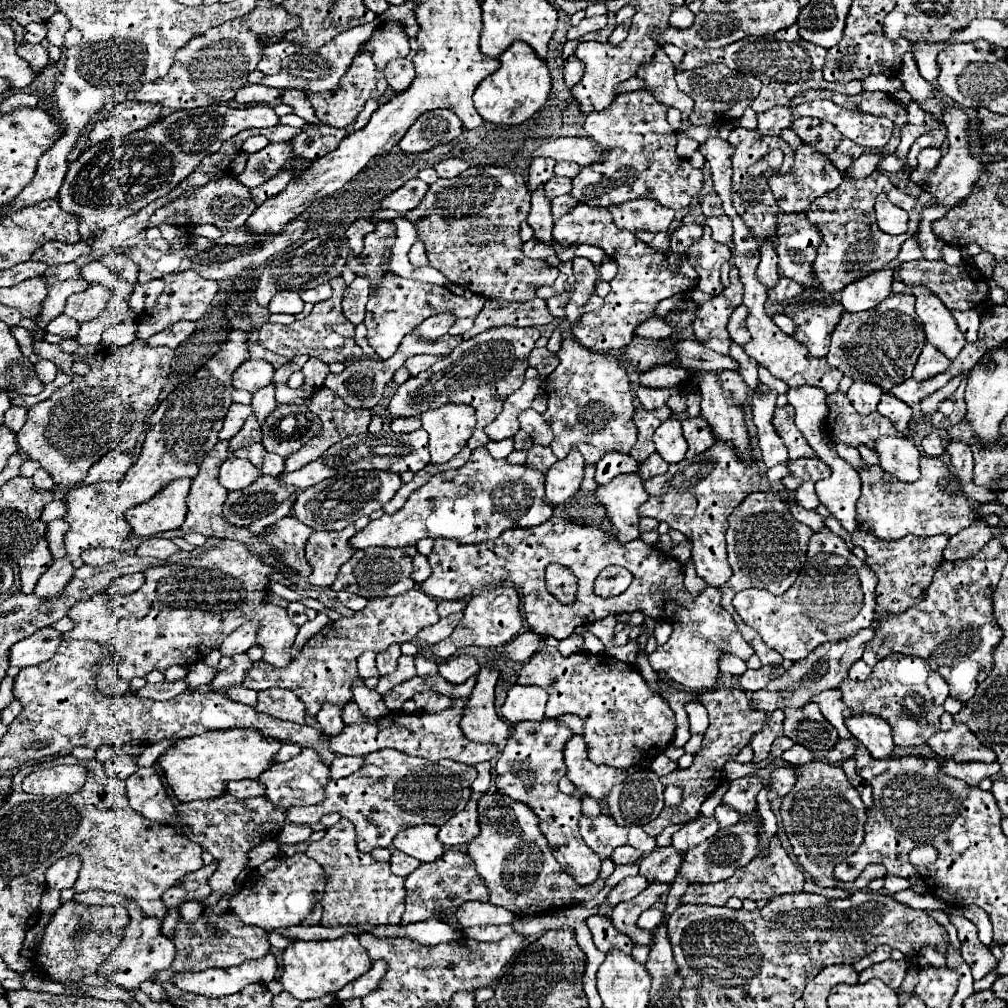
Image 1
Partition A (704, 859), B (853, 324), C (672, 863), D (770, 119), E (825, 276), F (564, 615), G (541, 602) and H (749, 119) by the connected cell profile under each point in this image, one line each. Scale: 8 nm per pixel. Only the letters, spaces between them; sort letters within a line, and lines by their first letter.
A
B
C
D
E
F G
H

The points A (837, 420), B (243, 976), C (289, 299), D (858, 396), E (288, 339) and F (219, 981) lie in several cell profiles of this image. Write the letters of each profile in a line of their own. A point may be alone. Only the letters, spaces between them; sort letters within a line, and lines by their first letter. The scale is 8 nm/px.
A
B F
C
D
E

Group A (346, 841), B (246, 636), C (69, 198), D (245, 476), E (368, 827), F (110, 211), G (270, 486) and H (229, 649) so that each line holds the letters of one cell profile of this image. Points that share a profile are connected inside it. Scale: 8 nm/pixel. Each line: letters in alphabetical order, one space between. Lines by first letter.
A
B H
C F
D
E
G

